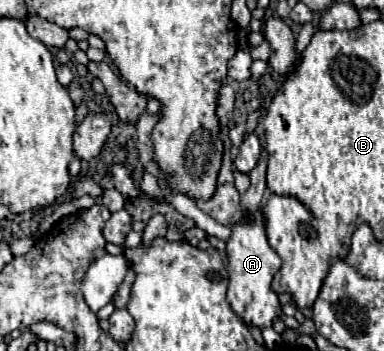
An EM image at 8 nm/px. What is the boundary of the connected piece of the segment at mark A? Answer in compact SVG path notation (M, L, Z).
M257 213L251 221L235 223L231 229L233 235L227 241L227 257L229 257L227 301L245 325L259 325L259 329L271 327L273 321L283 315L279 297L271 289L271 281L275 273L281 269L281 259L267 243L265 221L261 213Z

